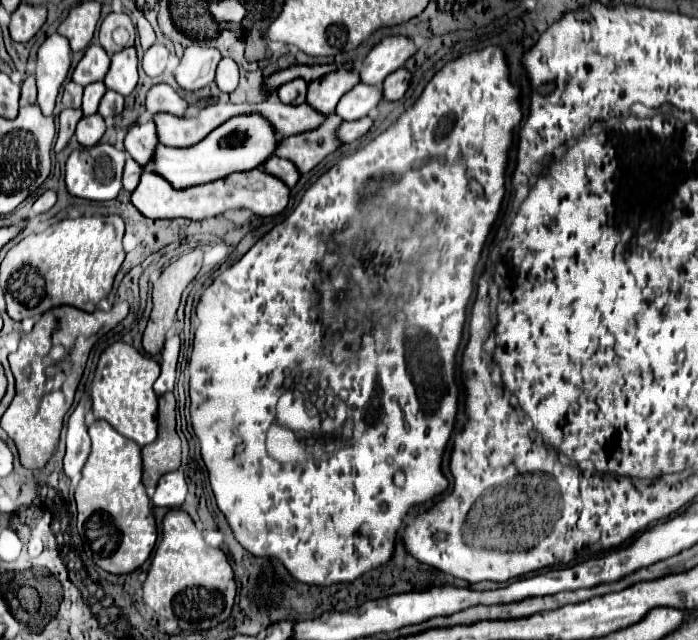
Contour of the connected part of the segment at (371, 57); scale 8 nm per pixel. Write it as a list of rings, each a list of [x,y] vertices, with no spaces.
[[[389,36],[383,38],[363,60],[359,68],[359,78],[363,84],[381,86],[383,80],[399,70],[405,60],[415,52],[415,44],[405,36]]]

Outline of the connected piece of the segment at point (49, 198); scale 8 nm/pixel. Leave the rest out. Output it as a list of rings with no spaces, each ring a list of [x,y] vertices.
[[[47,190],[47,192],[43,192],[43,194],[35,200],[35,204],[33,204],[33,212],[35,212],[35,214],[47,212],[49,208],[53,208],[55,202],[57,202],[57,192],[55,192],[55,190]]]

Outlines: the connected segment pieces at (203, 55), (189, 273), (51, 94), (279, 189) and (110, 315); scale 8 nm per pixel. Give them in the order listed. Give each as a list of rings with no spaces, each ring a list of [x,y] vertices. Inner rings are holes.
[[[193,44],[185,50],[181,64],[175,70],[175,78],[185,90],[199,90],[215,80],[215,70],[221,60],[217,48]]]
[[[191,250],[187,254],[183,254],[181,258],[177,258],[175,262],[171,262],[163,272],[161,276],[157,278],[157,282],[153,284],[153,310],[151,310],[151,318],[147,322],[147,328],[143,332],[143,348],[147,354],[155,356],[159,354],[159,350],[163,348],[163,342],[165,342],[165,334],[167,330],[173,326],[173,318],[175,318],[175,312],[177,312],[177,306],[179,306],[179,300],[181,300],[181,294],[183,290],[187,288],[187,284],[197,276],[197,272],[201,270],[201,260],[203,260],[203,254],[201,250]]]
[[[51,34],[37,50],[37,106],[45,116],[53,114],[61,84],[71,68],[71,48],[65,36]]]
[[[255,168],[251,172],[235,172],[227,178],[209,182],[209,184],[197,184],[193,188],[173,188],[163,176],[157,176],[153,170],[145,170],[141,174],[141,182],[137,190],[131,196],[131,202],[135,208],[145,214],[147,218],[189,218],[189,220],[203,220],[211,216],[219,216],[227,210],[235,208],[247,208],[257,216],[275,216],[285,210],[289,202],[289,188],[275,176],[263,172],[261,168]]]
[[[127,302],[115,304],[109,312],[95,310],[91,314],[73,306],[51,308],[39,318],[33,330],[21,338],[17,352],[9,354],[9,364],[17,382],[17,394],[1,418],[1,428],[15,442],[25,468],[39,470],[51,458],[61,434],[63,416],[73,404],[77,384],[97,336],[115,328],[127,316],[127,312]]]

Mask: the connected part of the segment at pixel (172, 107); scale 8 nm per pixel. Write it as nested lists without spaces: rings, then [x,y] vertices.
[[[155,84],[147,92],[145,108],[151,114],[167,112],[167,114],[173,114],[173,116],[183,116],[185,110],[189,108],[189,104],[169,84]]]

